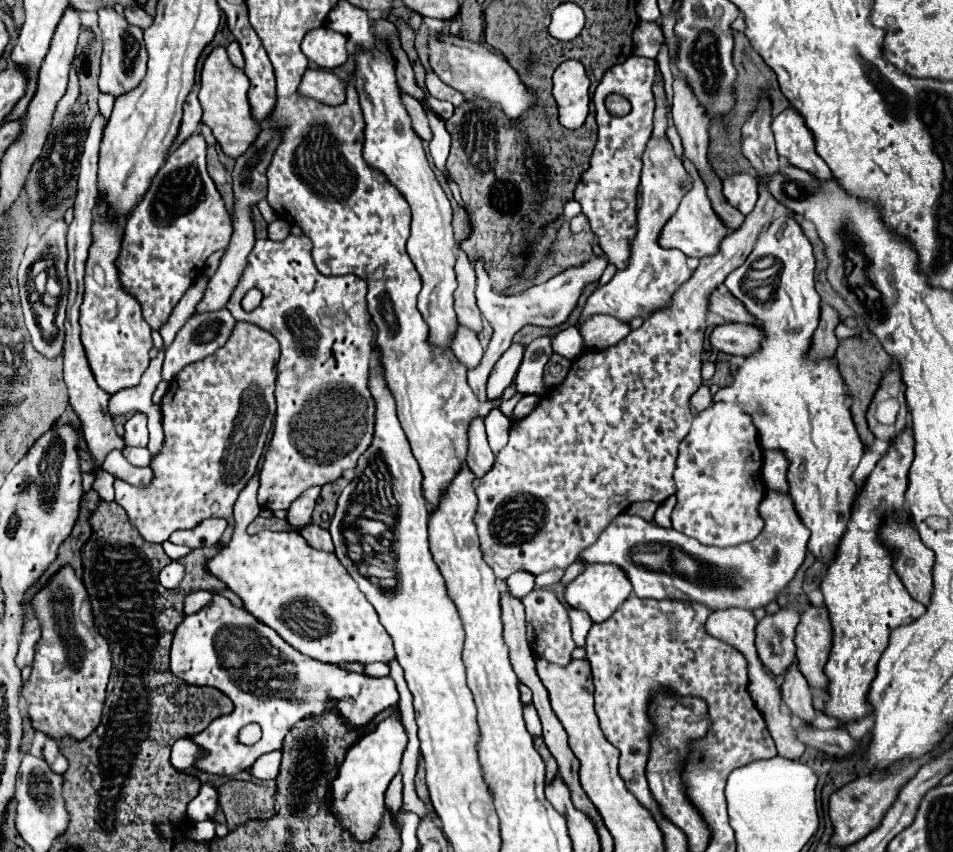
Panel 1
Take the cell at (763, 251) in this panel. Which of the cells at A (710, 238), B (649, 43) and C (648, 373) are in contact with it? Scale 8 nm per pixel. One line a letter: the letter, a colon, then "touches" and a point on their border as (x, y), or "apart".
A: apart
B: apart
C: touches (744, 261)

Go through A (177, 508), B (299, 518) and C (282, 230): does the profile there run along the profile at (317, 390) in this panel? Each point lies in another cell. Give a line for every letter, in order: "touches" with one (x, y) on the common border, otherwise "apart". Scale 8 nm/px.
A: touches (271, 335)
B: touches (302, 493)
C: touches (277, 240)

